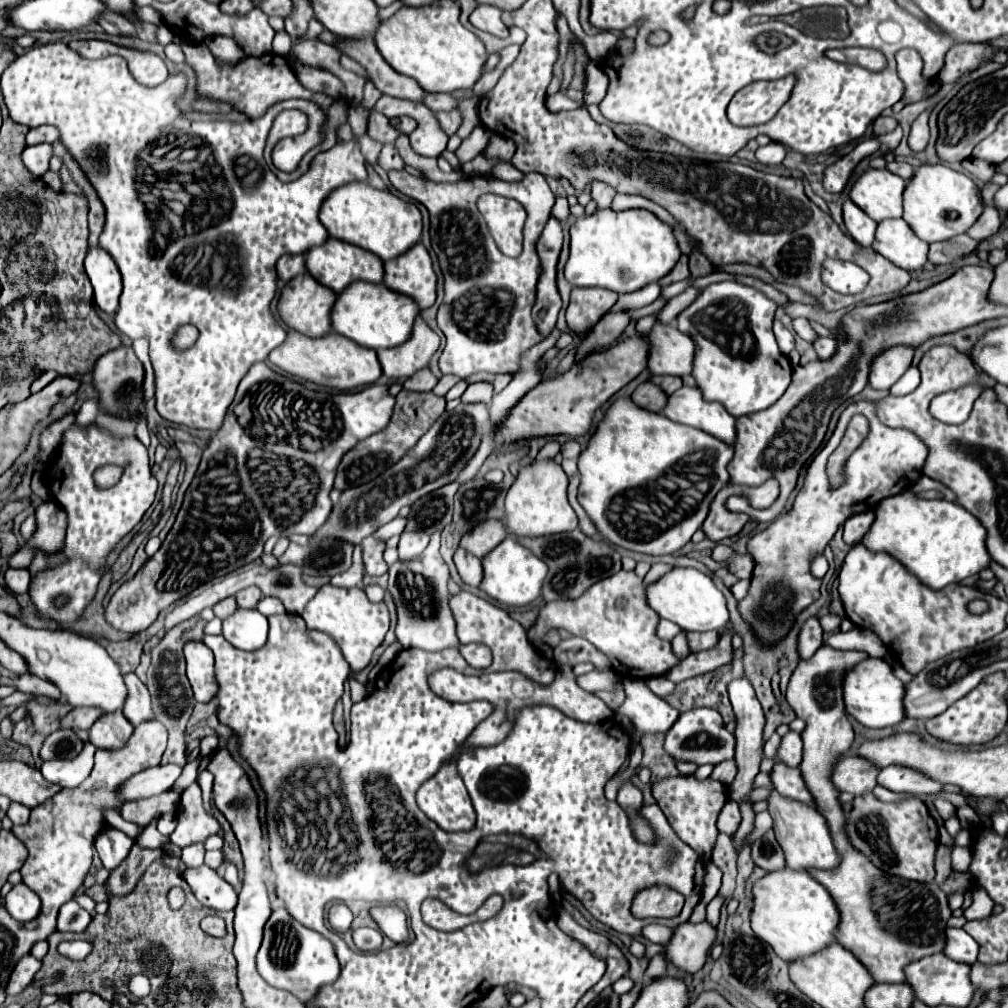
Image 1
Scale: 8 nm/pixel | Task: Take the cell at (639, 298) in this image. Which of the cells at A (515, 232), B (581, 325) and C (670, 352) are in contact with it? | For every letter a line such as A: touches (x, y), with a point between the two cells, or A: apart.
A: apart
B: touches (614, 303)
C: apart

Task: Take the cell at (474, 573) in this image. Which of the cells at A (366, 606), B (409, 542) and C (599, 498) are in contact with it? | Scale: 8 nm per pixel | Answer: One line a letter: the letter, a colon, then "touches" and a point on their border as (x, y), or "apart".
A: apart
B: apart
C: apart

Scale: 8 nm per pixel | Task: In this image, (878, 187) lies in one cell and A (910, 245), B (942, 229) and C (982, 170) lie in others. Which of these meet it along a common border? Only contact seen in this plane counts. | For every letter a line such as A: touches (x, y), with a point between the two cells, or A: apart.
A: touches (889, 218)
B: touches (902, 198)
C: apart

